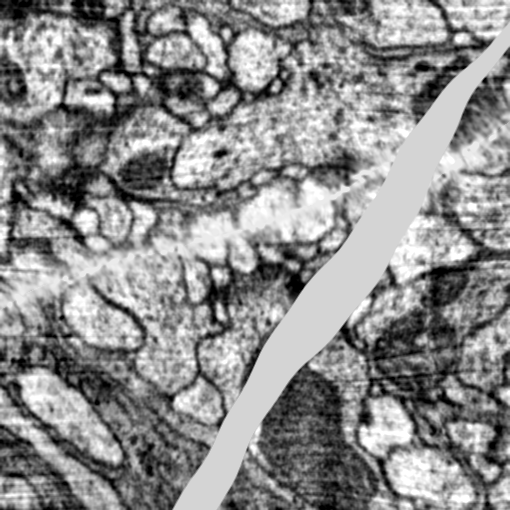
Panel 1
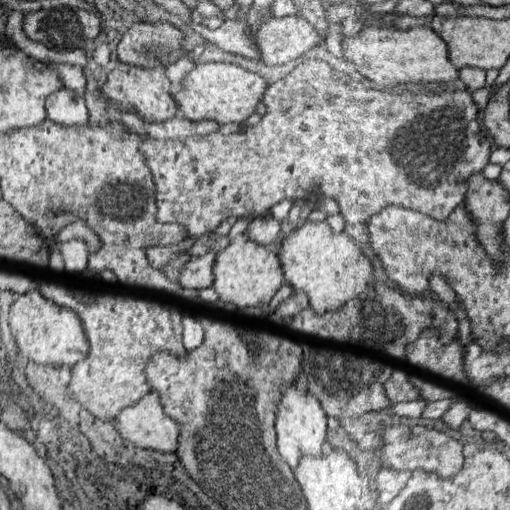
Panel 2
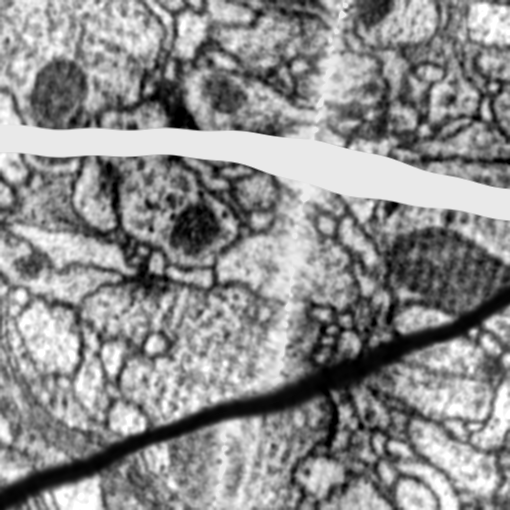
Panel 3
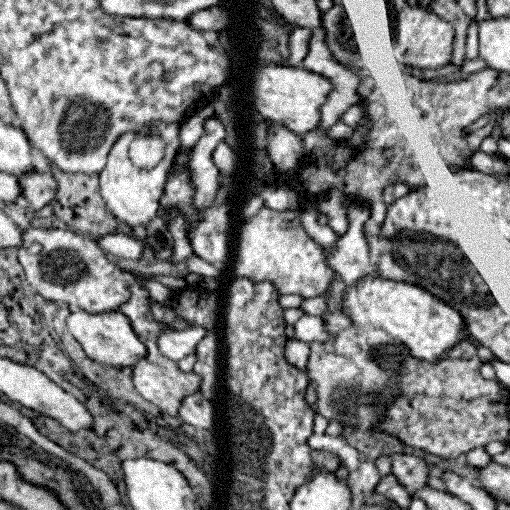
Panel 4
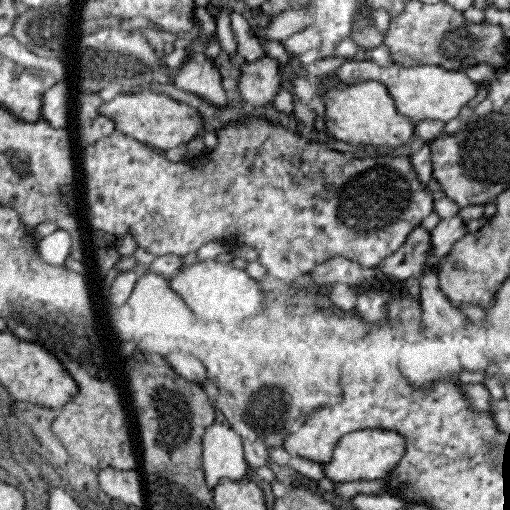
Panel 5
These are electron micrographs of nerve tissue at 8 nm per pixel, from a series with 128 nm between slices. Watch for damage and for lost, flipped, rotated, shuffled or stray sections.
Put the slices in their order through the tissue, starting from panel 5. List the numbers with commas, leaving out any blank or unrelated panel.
5, 2, 1, 4, 3

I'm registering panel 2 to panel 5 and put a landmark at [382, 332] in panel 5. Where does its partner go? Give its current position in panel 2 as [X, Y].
[453, 303]

